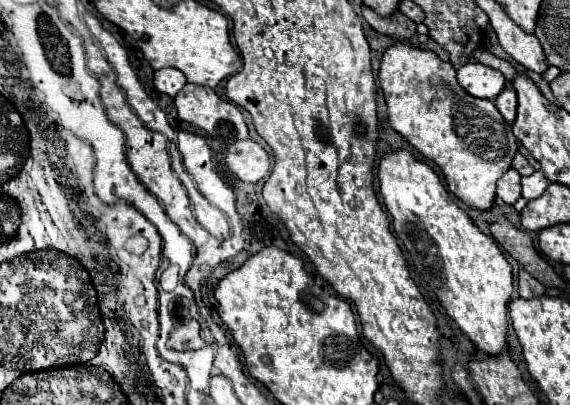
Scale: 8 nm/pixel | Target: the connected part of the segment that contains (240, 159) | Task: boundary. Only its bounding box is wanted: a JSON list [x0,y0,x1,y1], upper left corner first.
[227,140,269,182]

